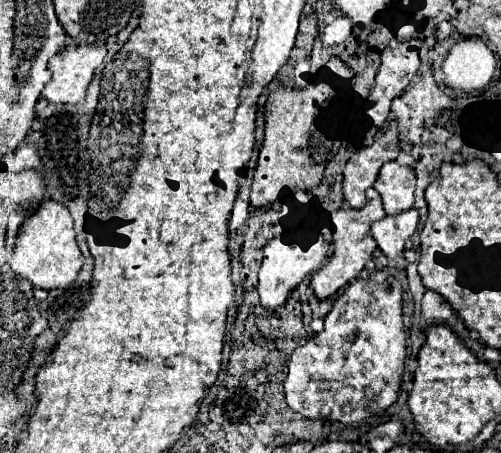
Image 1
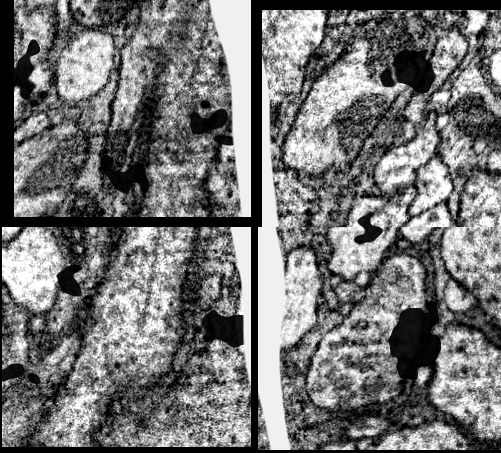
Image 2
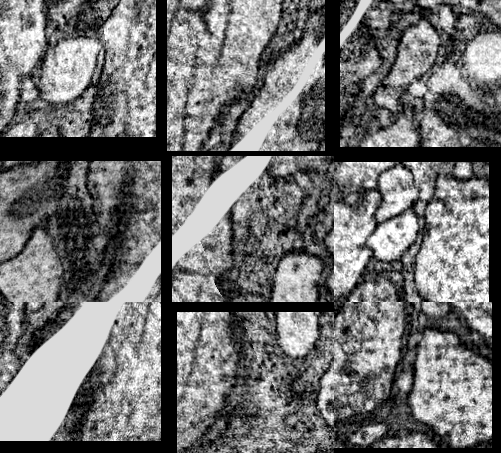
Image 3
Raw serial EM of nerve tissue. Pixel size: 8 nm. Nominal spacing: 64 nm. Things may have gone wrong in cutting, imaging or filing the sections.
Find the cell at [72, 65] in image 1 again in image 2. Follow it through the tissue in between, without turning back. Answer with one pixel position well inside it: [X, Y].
[83, 69]

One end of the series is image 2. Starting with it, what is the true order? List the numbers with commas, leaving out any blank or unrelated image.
2, 3, 1

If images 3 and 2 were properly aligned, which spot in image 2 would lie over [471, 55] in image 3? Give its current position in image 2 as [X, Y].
[497, 59]

